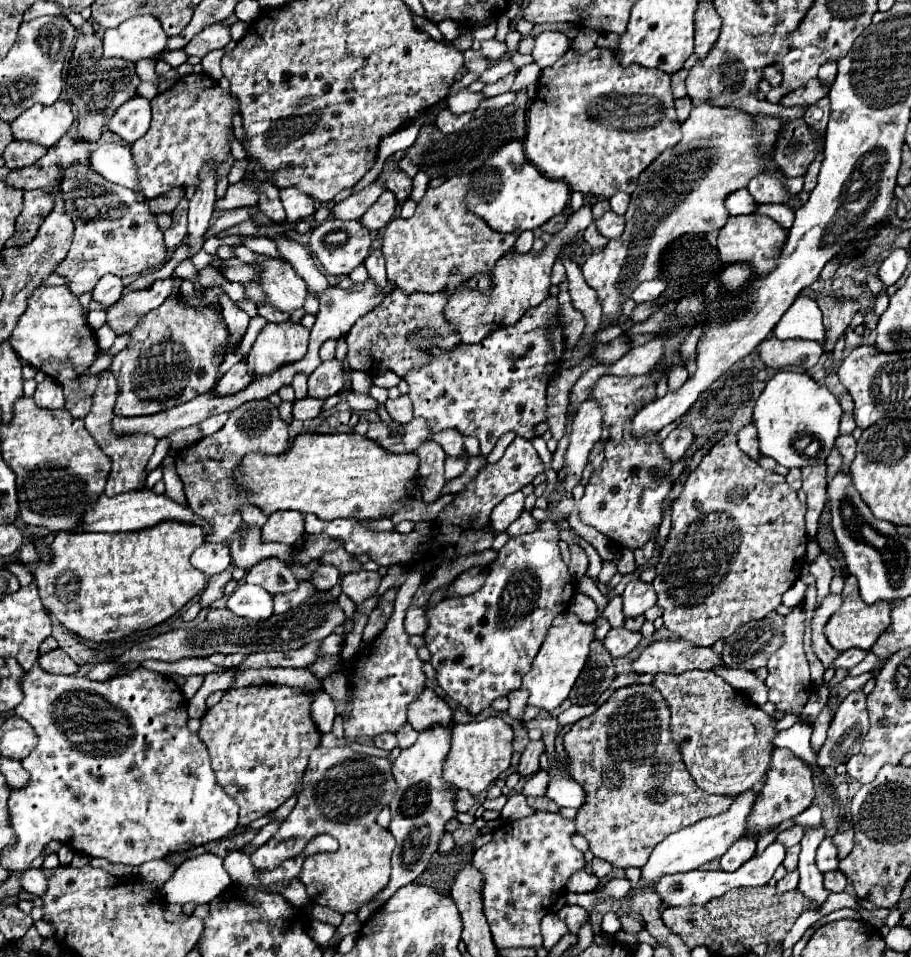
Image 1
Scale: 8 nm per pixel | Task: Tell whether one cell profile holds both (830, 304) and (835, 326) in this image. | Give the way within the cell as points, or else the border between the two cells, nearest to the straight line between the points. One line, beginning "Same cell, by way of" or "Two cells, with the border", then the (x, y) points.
Same cell, by way of (833, 315)

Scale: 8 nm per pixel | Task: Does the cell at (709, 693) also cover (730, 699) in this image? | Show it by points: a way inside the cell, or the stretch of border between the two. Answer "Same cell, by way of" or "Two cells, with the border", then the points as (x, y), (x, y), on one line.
Same cell, by way of (721, 695)

